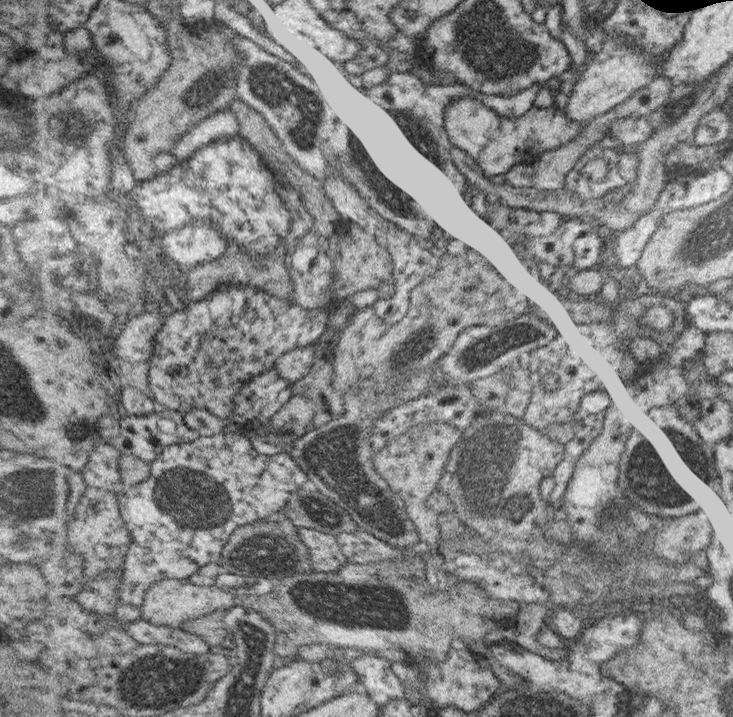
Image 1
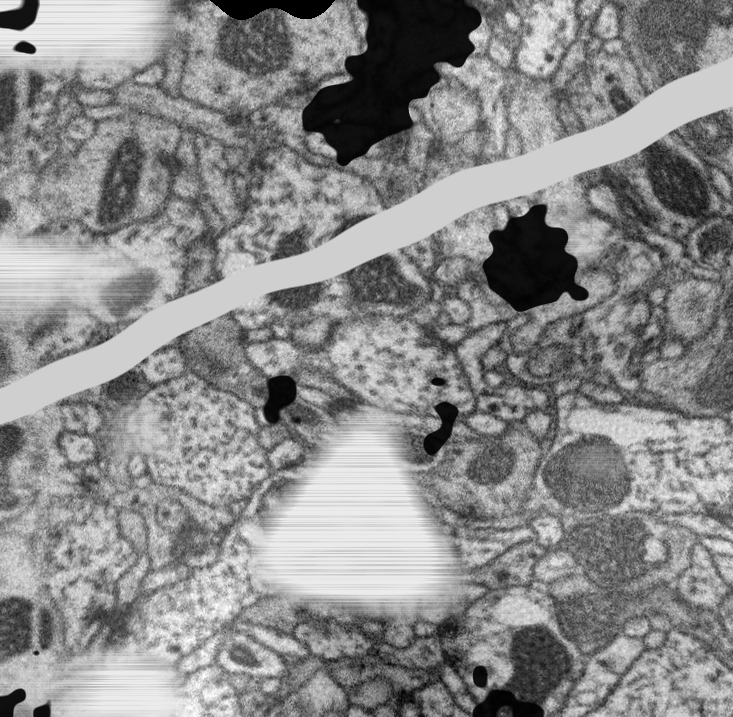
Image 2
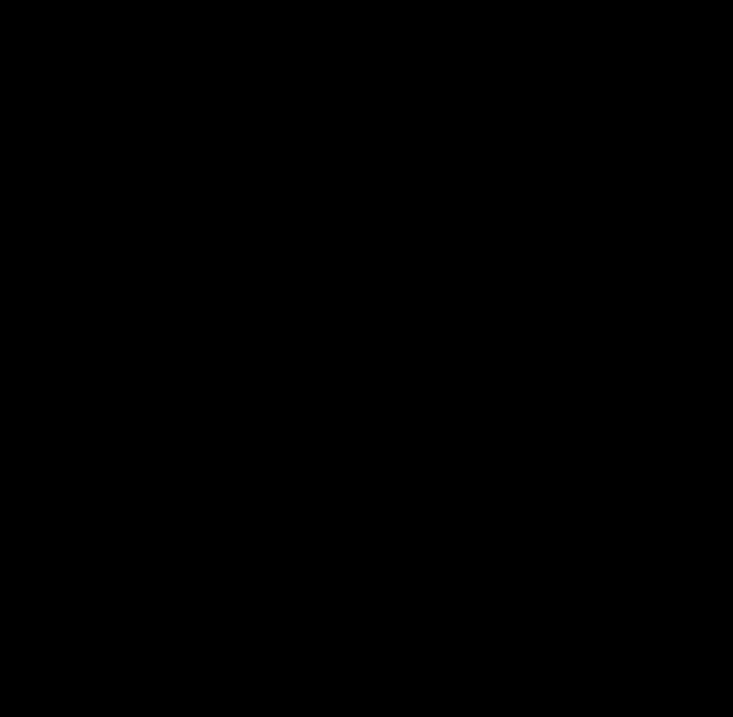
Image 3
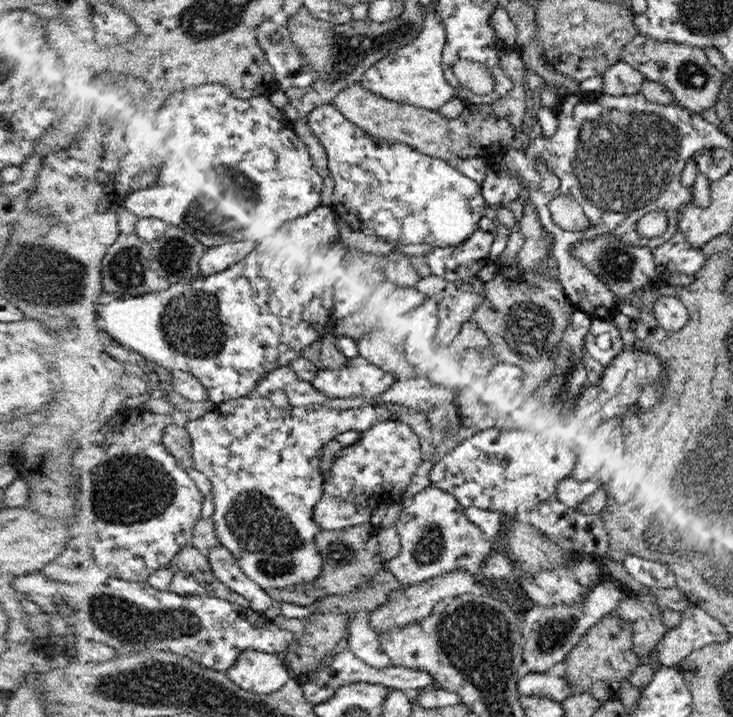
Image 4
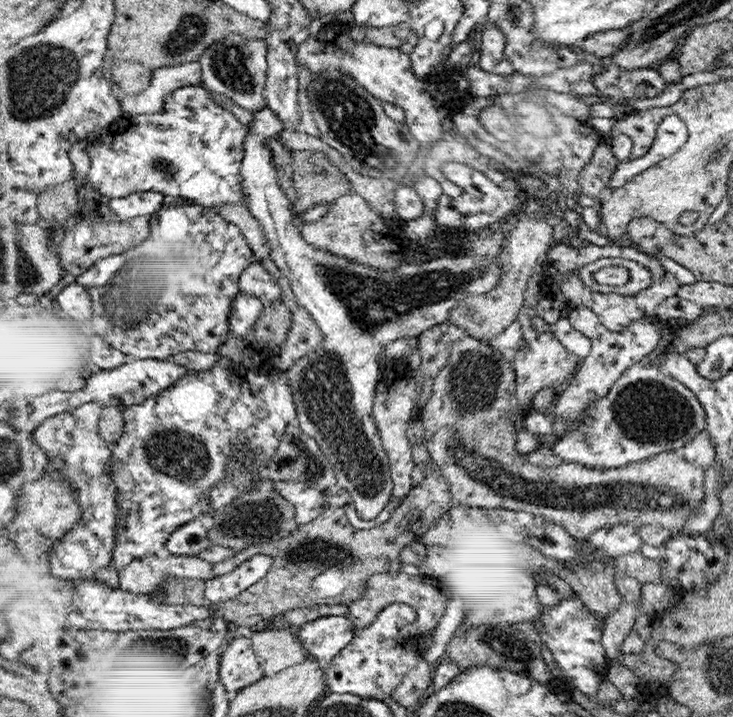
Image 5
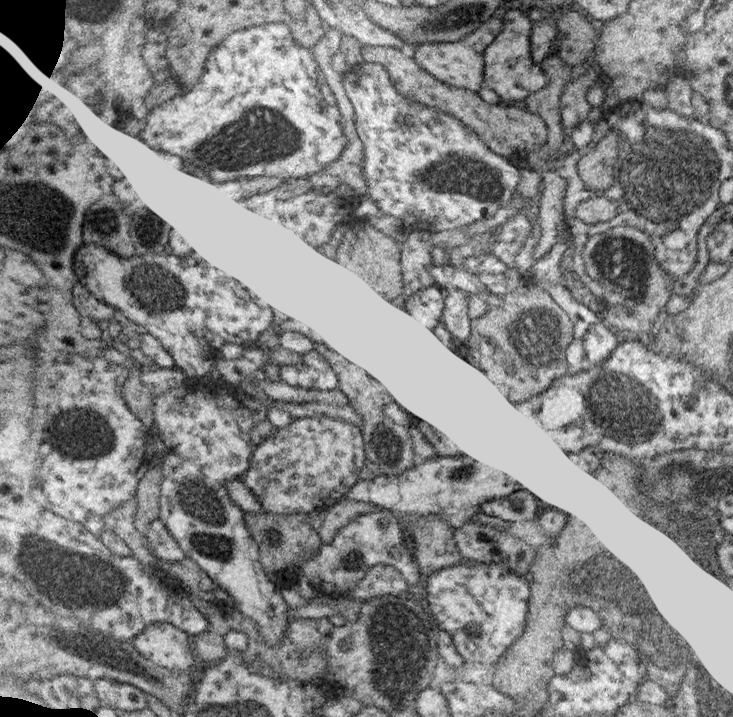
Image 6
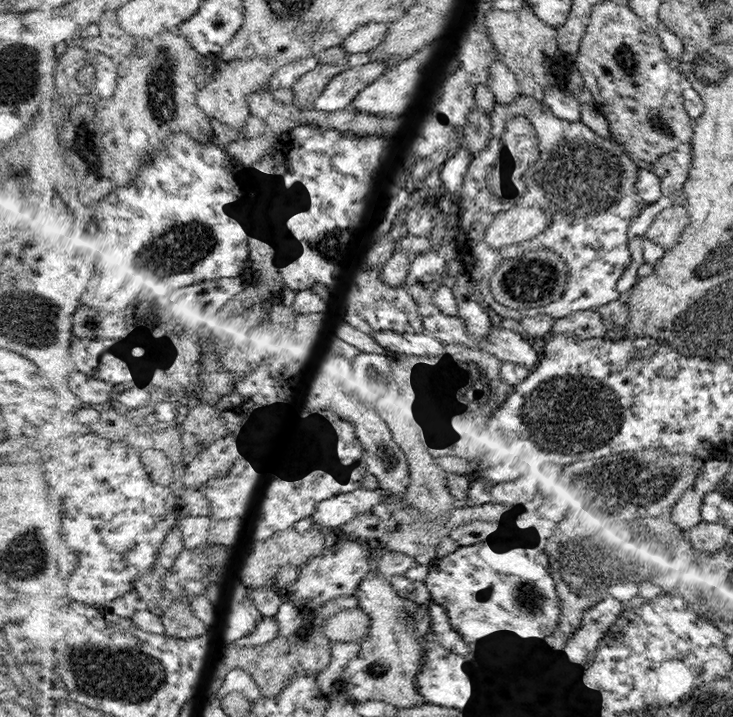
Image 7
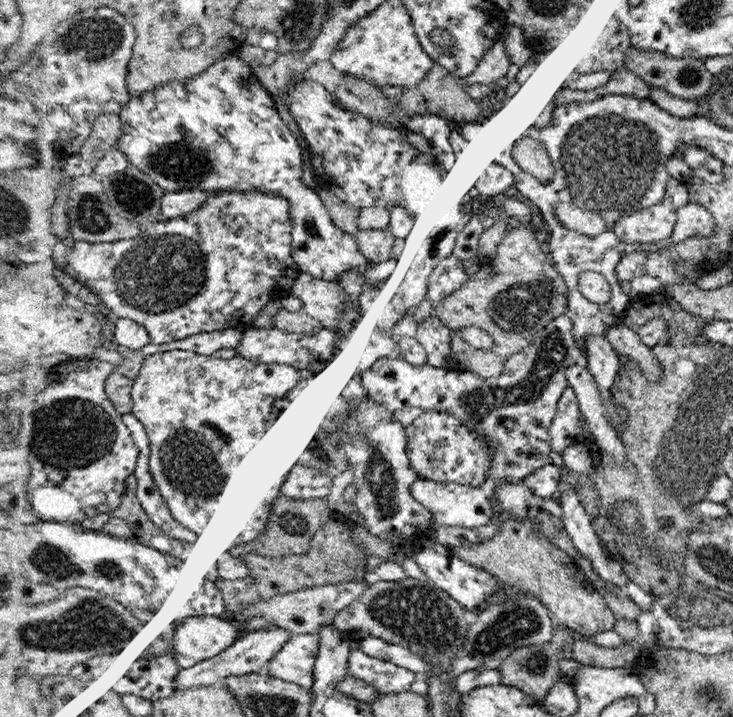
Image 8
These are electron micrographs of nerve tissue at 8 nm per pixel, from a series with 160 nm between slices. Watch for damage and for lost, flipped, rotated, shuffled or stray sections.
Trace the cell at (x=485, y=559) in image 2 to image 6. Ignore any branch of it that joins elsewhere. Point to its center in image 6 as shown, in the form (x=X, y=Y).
(x=523, y=506)

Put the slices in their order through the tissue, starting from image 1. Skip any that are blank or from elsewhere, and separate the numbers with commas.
1, 5, 8, 4, 6, 7, 2

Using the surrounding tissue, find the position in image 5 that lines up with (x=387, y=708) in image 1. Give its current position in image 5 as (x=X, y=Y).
(x=353, y=650)

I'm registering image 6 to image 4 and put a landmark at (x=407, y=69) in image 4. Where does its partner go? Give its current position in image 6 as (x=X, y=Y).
(x=454, y=59)

